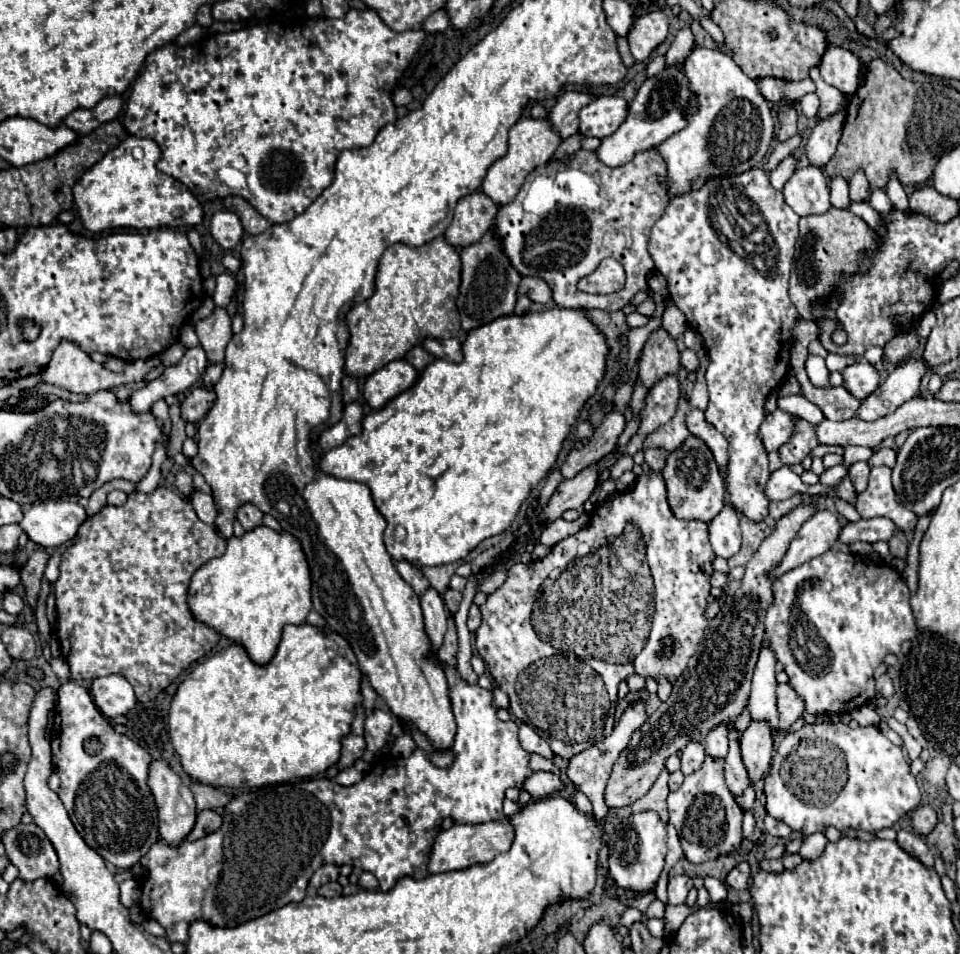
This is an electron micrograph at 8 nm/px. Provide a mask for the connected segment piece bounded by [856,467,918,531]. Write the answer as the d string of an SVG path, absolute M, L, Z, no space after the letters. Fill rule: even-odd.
M872 467L866 491L858 493L856 511L862 519L888 517L898 525L898 529L912 531L916 527L918 515L896 503L890 473L890 467Z

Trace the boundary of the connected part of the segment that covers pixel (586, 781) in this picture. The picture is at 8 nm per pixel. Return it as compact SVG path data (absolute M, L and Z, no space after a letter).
M644 699L634 701L632 705L628 705L628 709L622 713L620 721L616 723L614 731L612 731L602 743L592 745L590 749L574 755L574 757L568 761L566 769L564 769L564 773L568 775L568 779L590 799L590 803L592 803L592 807L594 807L594 813L596 813L600 819L606 819L606 815L608 815L608 811L610 811L610 809L606 807L606 803L604 803L604 789L606 789L608 777L610 777L610 773L612 773L612 765L616 763L618 755L626 749L632 733L634 733L638 727L642 727L642 723L648 719L648 713L646 713L646 711L648 711L648 701L644 701Z

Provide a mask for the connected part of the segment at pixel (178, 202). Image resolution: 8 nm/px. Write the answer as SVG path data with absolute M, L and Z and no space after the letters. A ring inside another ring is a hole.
M128 137L88 169L74 187L74 201L84 227L92 233L102 233L106 229L152 229L166 225L190 229L200 225L204 219L204 207L198 195L178 179L162 173L156 167L160 159L162 153L152 139ZM134 147L144 151L142 159L132 157Z

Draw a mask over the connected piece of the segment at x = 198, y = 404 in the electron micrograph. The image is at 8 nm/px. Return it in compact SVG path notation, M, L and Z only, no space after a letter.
M198 385L196 389L190 391L190 395L182 403L182 417L190 423L198 423L214 405L214 387L202 387Z

